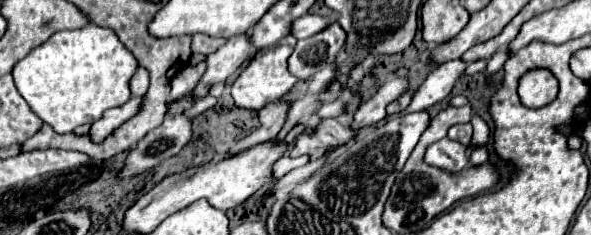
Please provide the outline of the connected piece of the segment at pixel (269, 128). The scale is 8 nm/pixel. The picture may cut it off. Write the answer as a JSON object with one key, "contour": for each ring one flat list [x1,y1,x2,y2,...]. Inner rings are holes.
{"contour":[[275,101,275,103,269,103,265,105,263,109,259,109,257,117,261,117,261,127,251,133,249,137,245,137,243,141,239,141,239,145,235,145,231,149,231,153,237,153,239,149,247,149,247,145,257,145,259,141,269,141,269,139,275,139,277,133,281,131,285,119,287,119,287,113,289,113,289,103,285,101]]}

